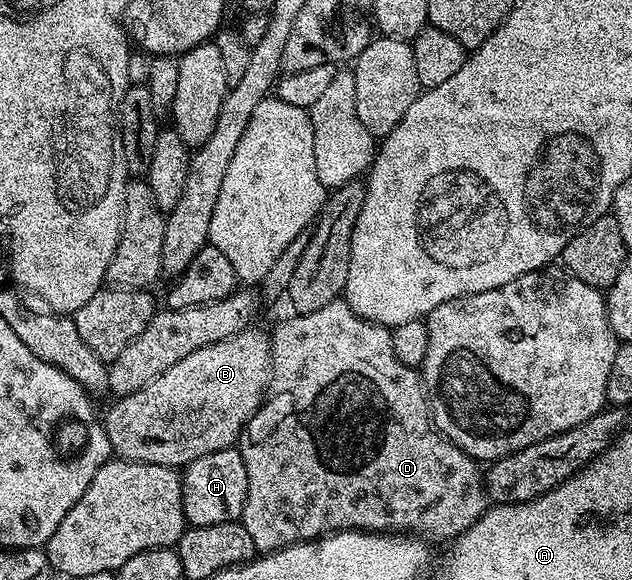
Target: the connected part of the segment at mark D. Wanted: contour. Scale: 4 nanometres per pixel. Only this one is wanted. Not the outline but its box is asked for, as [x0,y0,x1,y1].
[238,298,489,553]

